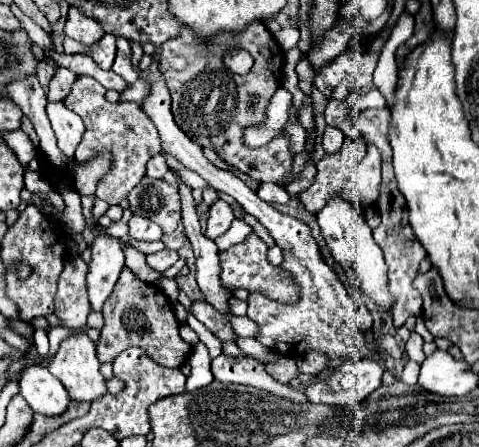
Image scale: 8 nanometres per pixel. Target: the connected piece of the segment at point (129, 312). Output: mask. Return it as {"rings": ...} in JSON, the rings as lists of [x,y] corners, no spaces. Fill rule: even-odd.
{"rings":[[[128,267],[122,269],[112,295],[104,303],[102,315],[104,327],[98,343],[100,363],[112,363],[124,349],[132,345],[144,347],[148,355],[152,355],[158,363],[164,363],[166,367],[180,367],[182,363],[186,363],[192,347],[178,335],[180,323],[174,315],[170,299],[160,287],[140,281]]]}

